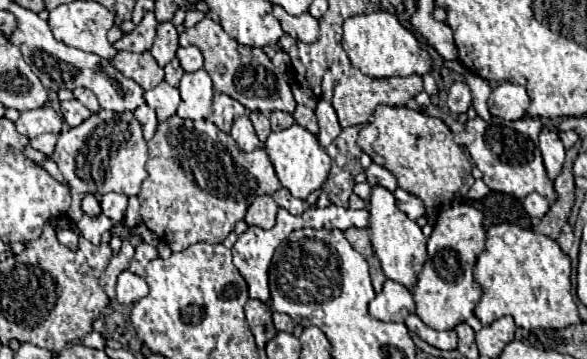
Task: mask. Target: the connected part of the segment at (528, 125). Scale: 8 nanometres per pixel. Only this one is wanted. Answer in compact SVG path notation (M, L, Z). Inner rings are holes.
M481 118L469 120L465 124L467 132L473 136L473 142L469 144L469 154L477 168L483 172L483 182L495 190L509 196L515 196L517 200L523 200L531 192L539 192L549 202L557 200L557 192L553 188L553 182L547 178L541 152L539 152L539 132L541 132L541 120L539 118L521 118L517 122L499 122L493 120L487 124Z

